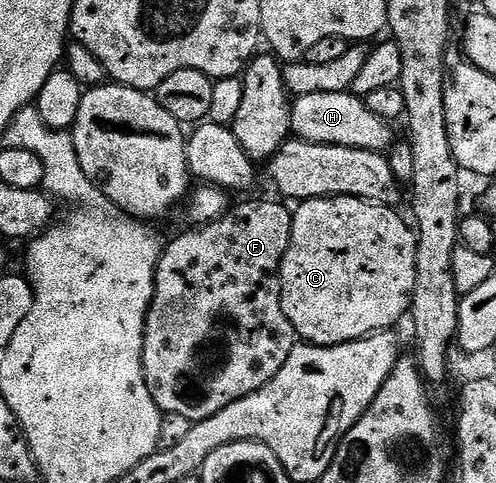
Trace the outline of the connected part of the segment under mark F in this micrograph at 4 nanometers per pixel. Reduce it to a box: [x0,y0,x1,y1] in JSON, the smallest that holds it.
[143,200,295,420]

